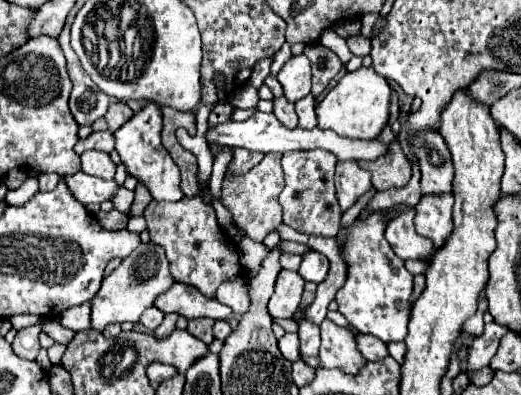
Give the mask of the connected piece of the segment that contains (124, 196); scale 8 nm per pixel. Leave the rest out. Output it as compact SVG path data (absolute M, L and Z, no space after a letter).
M122 186L122 188L114 194L112 202L114 202L114 208L116 208L118 212L130 214L130 208L132 208L132 202L134 202L134 192L130 192L130 190L126 190L126 188Z

